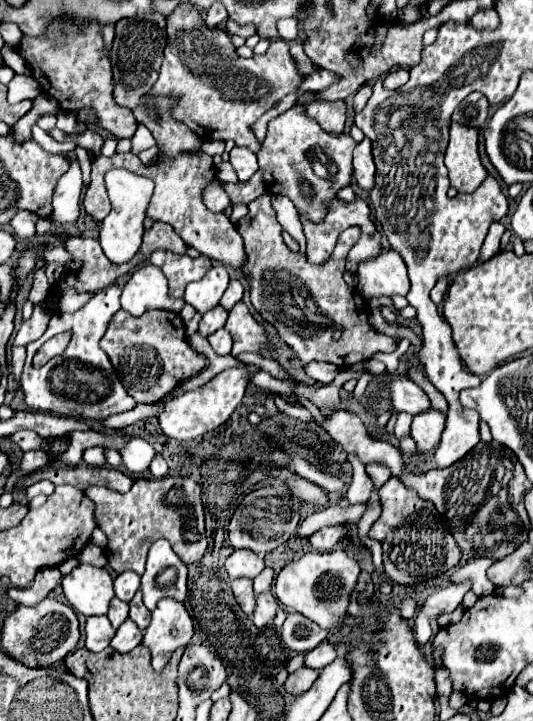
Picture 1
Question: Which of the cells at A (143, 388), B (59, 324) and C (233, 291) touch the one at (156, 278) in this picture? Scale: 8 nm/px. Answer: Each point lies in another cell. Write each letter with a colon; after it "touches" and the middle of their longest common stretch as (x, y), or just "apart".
A: touches (147, 310)
B: touches (119, 298)
C: apart

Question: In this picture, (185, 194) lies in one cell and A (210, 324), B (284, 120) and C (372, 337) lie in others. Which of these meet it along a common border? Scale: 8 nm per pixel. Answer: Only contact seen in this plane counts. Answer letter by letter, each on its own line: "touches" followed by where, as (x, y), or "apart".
A: apart
B: apart
C: touches (243, 245)

